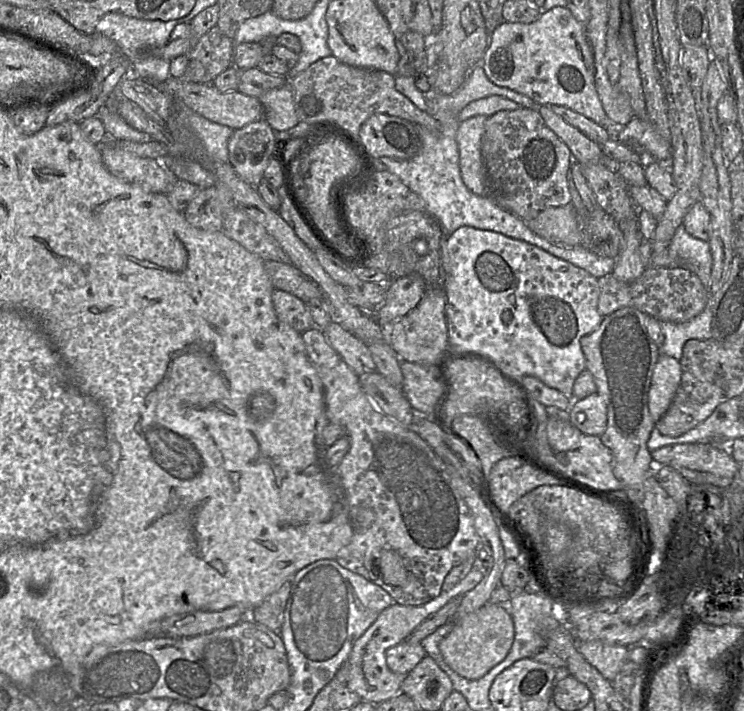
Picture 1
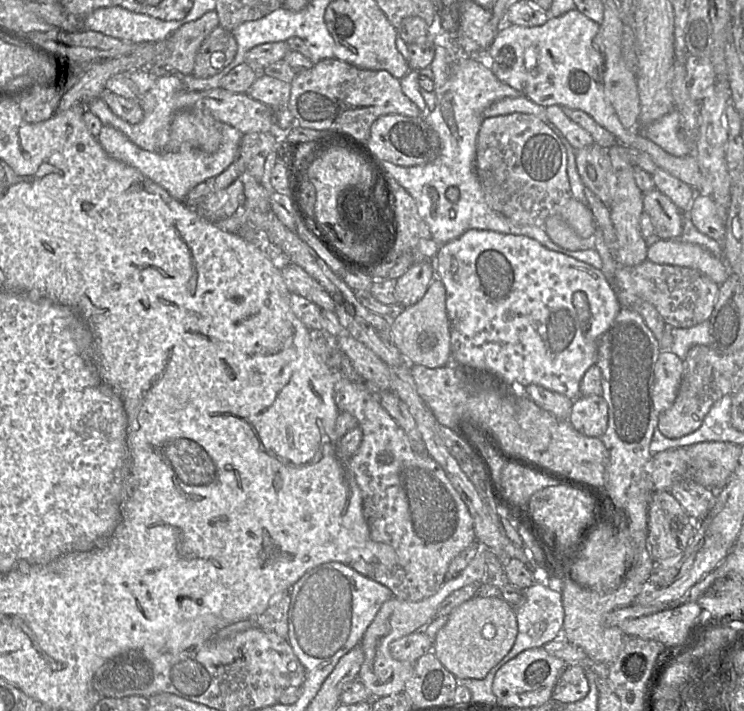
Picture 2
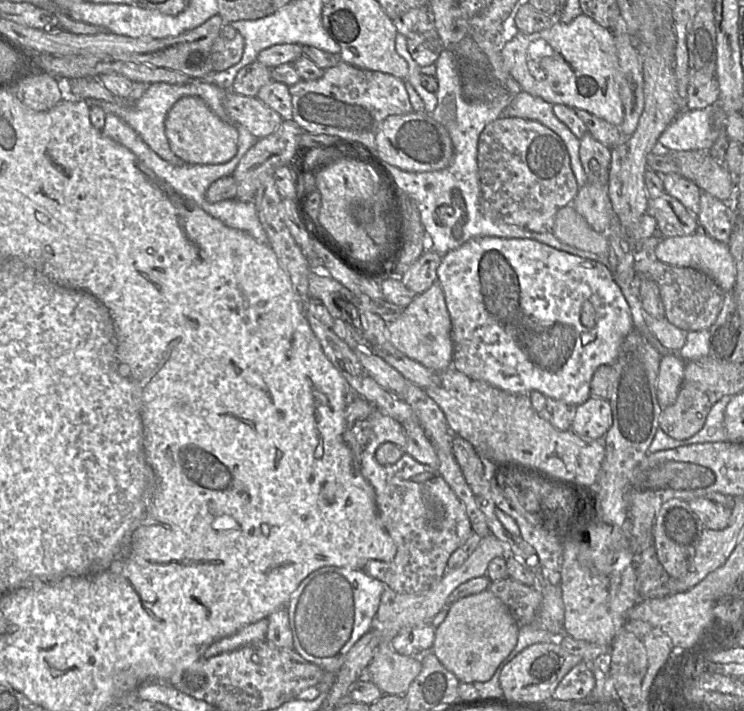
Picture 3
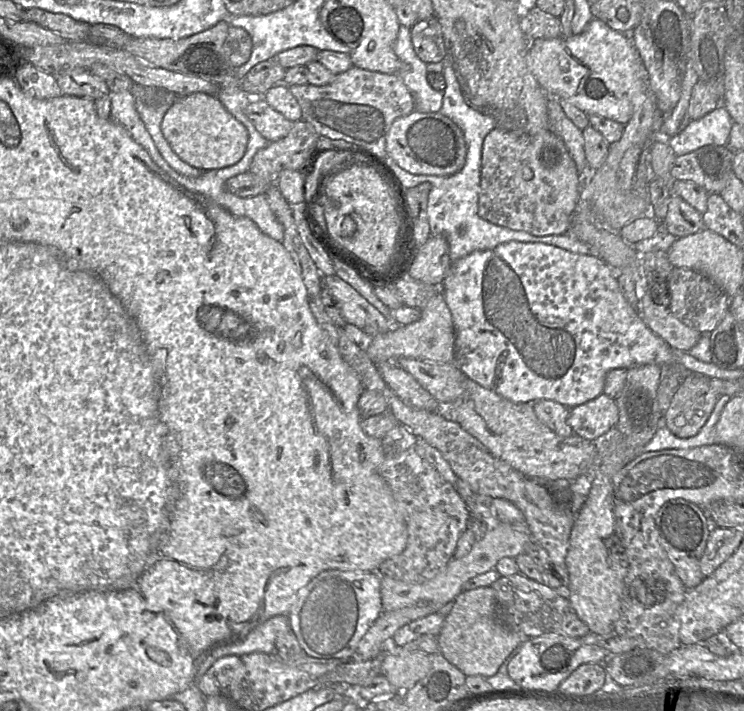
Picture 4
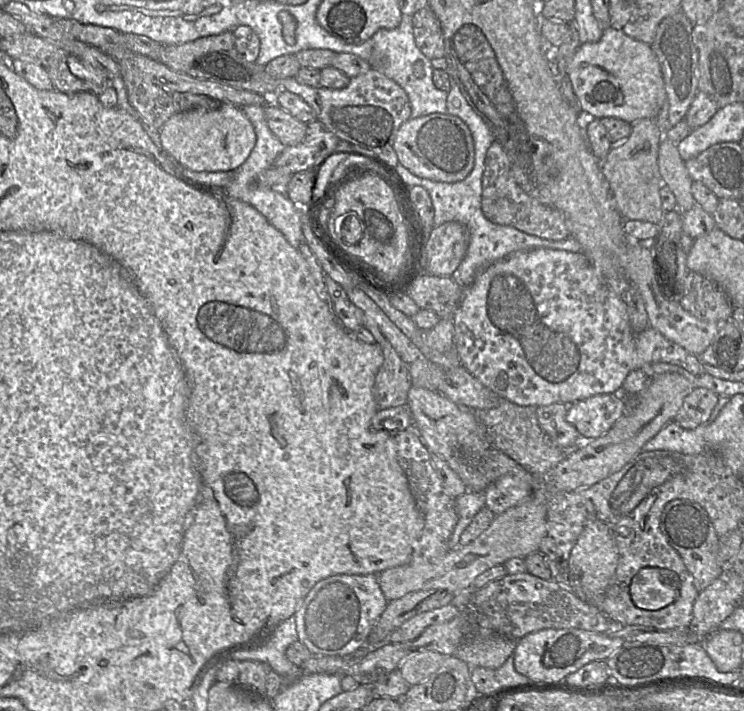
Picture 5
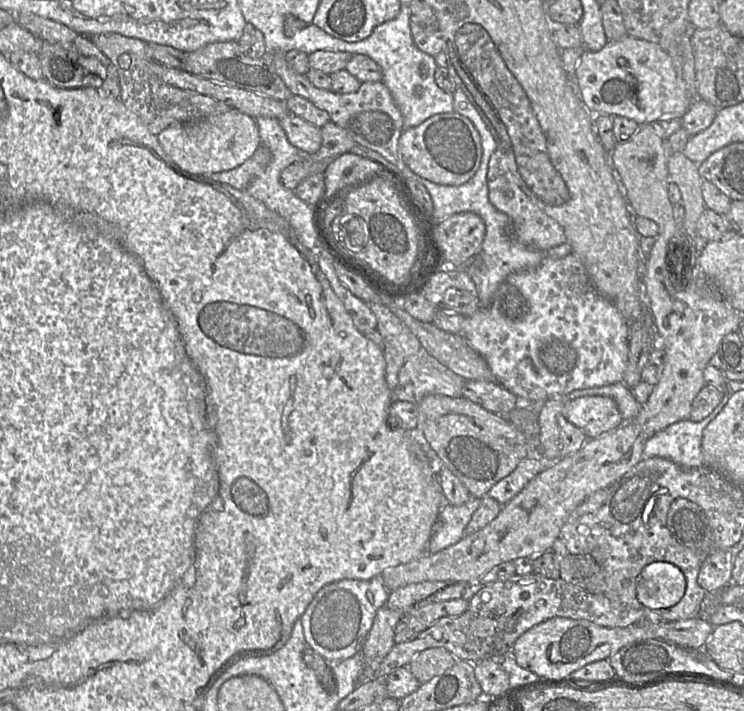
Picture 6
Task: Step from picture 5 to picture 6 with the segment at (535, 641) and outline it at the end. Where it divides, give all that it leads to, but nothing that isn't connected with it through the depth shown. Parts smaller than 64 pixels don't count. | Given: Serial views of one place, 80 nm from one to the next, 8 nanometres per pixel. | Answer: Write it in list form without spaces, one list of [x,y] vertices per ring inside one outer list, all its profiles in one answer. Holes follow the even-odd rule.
[[[554,617],[523,633],[514,643],[512,652],[520,667],[537,674],[539,677],[563,678],[568,677],[572,672],[577,671],[587,664],[609,659],[621,648],[633,643],[634,641],[647,640],[638,638],[634,633],[635,626],[633,625],[625,628],[606,628],[587,620]]]

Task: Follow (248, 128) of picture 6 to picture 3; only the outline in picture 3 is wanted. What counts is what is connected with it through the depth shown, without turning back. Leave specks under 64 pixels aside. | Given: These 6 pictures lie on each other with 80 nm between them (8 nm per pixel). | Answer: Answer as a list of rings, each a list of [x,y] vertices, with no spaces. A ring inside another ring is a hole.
[[[196,96],[179,99],[168,111],[165,133],[173,153],[188,164],[222,164],[231,160],[238,150],[238,131],[233,124],[222,121]]]

